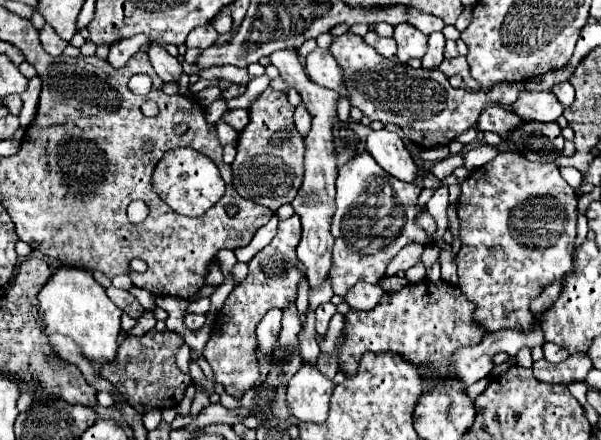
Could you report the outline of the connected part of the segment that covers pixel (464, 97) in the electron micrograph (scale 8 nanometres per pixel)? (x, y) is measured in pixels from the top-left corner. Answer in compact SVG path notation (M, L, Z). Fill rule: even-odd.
M345 33L335 37L329 51L345 71L345 87L351 95L351 105L359 107L367 117L371 117L371 109L375 107L375 117L379 121L397 123L417 147L447 145L477 123L479 111L487 103L501 103L509 109L523 91L551 91L555 83L567 81L575 71L575 63L569 63L561 71L549 71L527 83L501 83L488 91L469 91L463 87L453 89L447 75L439 69L413 69L407 63L385 59L357 35Z

